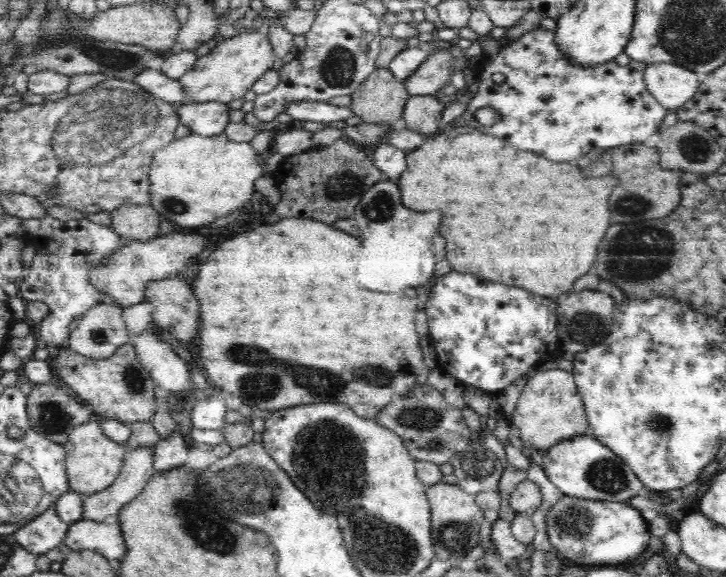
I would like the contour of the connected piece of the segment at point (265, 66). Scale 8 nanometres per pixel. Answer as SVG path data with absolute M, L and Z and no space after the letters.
M253 25L250 29L242 30L238 35L225 38L220 41L210 53L198 58L192 70L188 70L179 82L183 88L183 103L199 103L208 101L218 101L230 103L231 100L243 98L243 96L253 87L253 84L265 74L266 71L272 69L272 63L277 59L273 51L272 43L268 39L262 27Z

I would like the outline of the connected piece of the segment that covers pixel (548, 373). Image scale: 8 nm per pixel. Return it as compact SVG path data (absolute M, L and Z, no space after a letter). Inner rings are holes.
M560 368L540 371L528 380L521 393L511 424L520 430L520 438L526 444L543 451L558 441L590 433L583 399L571 372Z

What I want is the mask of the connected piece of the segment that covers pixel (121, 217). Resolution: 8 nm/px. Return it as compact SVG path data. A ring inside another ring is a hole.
M123 205L110 214L111 227L122 237L144 241L160 235L162 217L150 205Z

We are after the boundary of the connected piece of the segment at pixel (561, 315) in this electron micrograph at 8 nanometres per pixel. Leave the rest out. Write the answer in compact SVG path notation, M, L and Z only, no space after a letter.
M571 290L563 295L557 304L557 331L561 349L575 354L600 344L611 331L615 306L616 302L611 295L598 290L582 290L582 292Z

